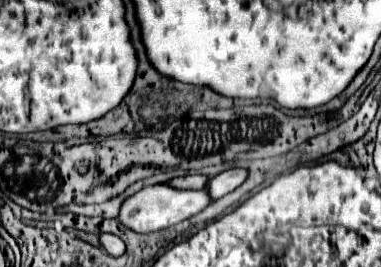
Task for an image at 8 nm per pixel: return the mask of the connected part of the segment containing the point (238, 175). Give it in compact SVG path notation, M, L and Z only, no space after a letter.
M240 167L228 169L228 171L224 171L224 173L220 173L220 175L210 179L208 193L216 201L216 199L224 197L226 193L234 191L236 187L240 187L246 181L246 177L248 177L248 169L240 169Z

